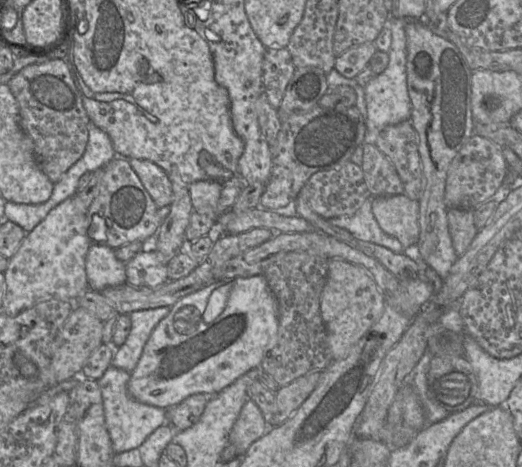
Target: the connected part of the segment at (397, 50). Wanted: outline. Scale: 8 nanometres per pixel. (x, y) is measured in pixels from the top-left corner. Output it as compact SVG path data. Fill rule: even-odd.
M391 19L389 28L392 33L392 40L388 51L388 66L382 73L373 77L364 87L367 108L365 143L374 145L378 133L385 126L410 120L411 101L408 95L406 80L407 38L405 33L405 25L410 21L413 21L413 19Z

